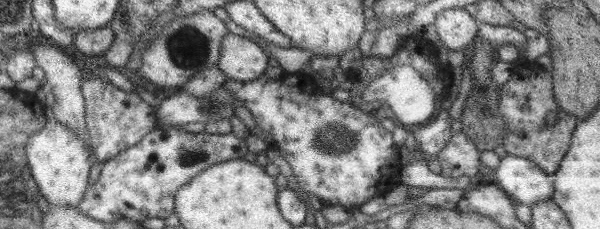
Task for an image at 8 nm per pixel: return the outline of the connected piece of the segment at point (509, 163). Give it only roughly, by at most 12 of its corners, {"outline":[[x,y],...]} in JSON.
{"outline":[[507,154],[494,182],[515,203],[552,197],[553,185],[530,159]]}

